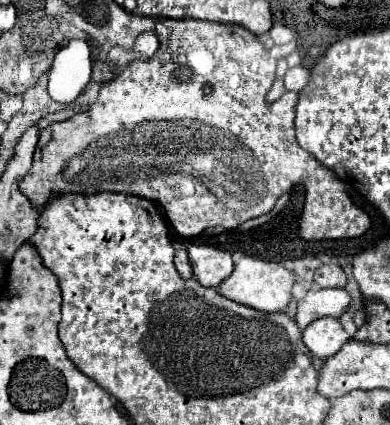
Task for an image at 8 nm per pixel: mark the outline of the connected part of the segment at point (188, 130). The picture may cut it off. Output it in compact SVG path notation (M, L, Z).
M157 18L155 20L155 34L159 36L159 42L161 42L155 58L151 58L147 62L133 62L133 64L125 66L125 70L119 72L113 80L101 84L99 98L97 98L97 102L93 106L89 106L85 112L79 112L79 114L75 114L73 118L69 118L65 122L51 124L45 130L45 134L41 136L39 144L35 148L33 164L31 164L29 172L25 174L25 178L19 184L19 190L33 202L33 206L37 210L43 210L43 206L49 204L49 200L55 198L57 194L69 194L69 192L73 192L73 194L123 192L123 194L131 194L131 196L135 194L139 198L147 198L151 202L159 202L171 226L175 228L175 232L179 236L191 238L191 236L199 236L203 230L213 228L213 226L237 228L239 224L243 224L243 222L247 222L247 220L251 220L255 216L267 214L275 206L277 198L293 188L293 184L289 184L289 180L297 180L297 184L305 186L305 204L303 204L303 214L301 214L301 236L305 240L359 238L359 236L363 236L369 230L371 220L369 220L369 216L361 208L357 208L353 204L351 194L349 194L349 186L343 180L339 180L329 168L321 166L311 154L301 150L301 146L297 146L297 142L295 142L293 118L295 118L297 94L295 92L285 94L287 90L285 90L283 78L275 80L277 61L281 57L285 57L286 48L281 47L281 45L275 45L270 50L265 50L265 46L259 42L259 38L253 36L243 26L237 26L237 24L219 24L219 22L207 22L207 20L169 20L169 18Z

